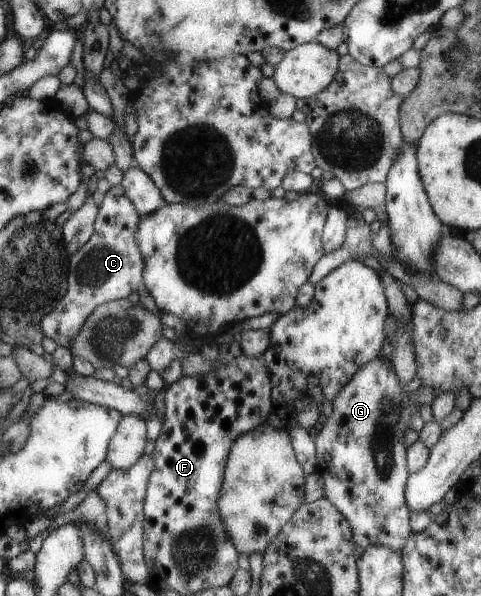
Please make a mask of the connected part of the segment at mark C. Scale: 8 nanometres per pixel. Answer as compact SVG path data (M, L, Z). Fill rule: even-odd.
M120 185L108 189L93 224L94 234L88 239L88 244L73 255L68 294L58 303L54 312L43 320L45 335L58 345L71 350L75 338L101 304L128 298L140 288L146 259L135 241L139 217L139 211Z

